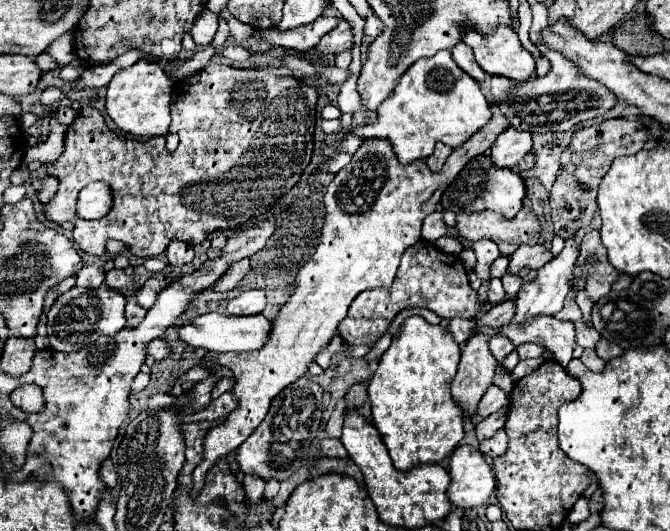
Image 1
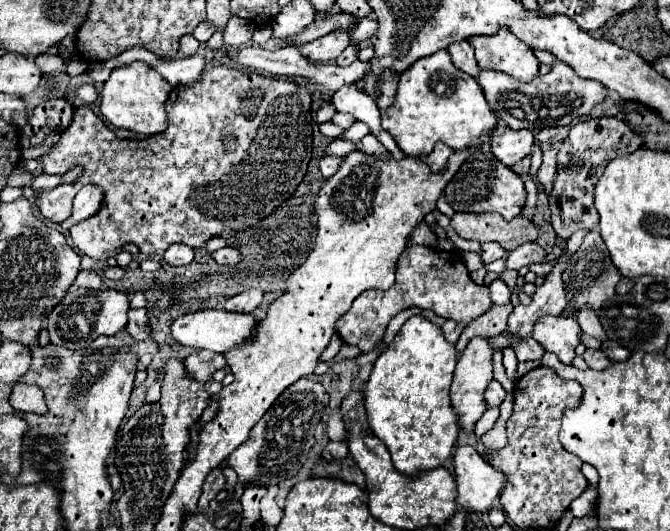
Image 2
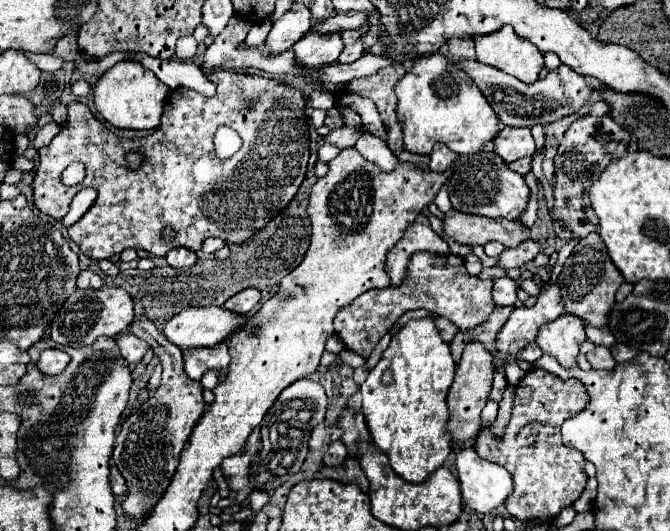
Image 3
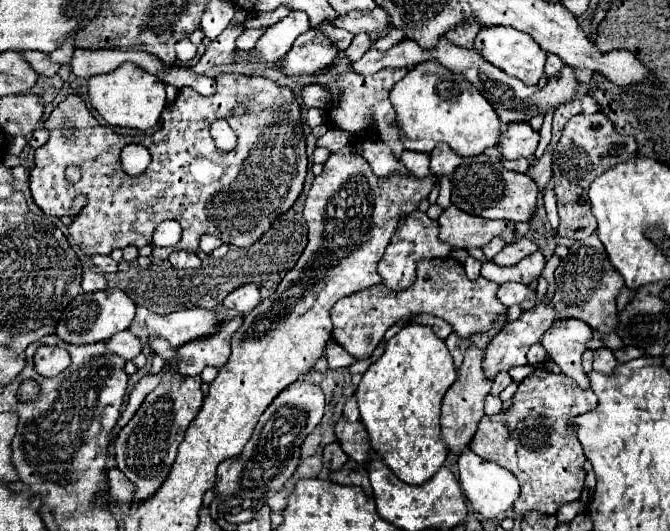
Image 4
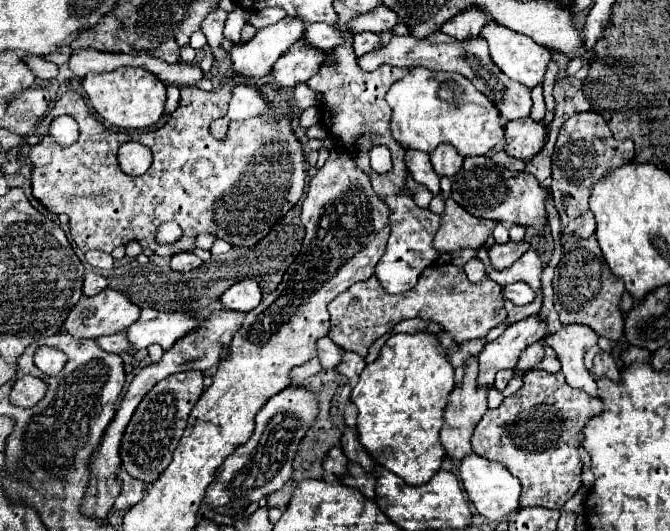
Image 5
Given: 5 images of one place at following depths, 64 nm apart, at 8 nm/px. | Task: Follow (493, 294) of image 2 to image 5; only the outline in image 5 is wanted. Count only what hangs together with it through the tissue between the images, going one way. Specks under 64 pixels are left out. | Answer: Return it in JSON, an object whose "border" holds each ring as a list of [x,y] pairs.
{"border":[[[514,282],[510,286],[504,286],[504,296],[510,298],[516,306],[524,306],[534,300],[534,292],[526,282]]]}

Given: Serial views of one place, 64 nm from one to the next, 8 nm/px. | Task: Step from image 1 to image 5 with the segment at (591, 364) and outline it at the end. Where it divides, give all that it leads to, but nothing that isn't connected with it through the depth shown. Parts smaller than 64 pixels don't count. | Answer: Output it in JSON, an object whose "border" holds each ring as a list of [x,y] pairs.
{"border":[[[600,352],[600,354],[594,358],[592,376],[596,376],[596,378],[608,378],[608,380],[620,382],[620,370],[618,370],[618,366],[616,366],[612,354]]]}

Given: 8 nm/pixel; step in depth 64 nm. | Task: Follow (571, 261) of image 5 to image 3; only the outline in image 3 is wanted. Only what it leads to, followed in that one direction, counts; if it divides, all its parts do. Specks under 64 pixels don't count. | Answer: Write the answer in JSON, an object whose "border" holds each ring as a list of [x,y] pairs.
{"border":[[[592,232],[584,240],[580,240],[574,248],[574,252],[568,256],[568,260],[562,266],[562,272],[558,274],[556,282],[560,284],[560,296],[564,310],[572,316],[582,318],[584,322],[596,326],[596,328],[606,328],[608,326],[608,312],[614,306],[614,294],[624,282],[620,276],[618,268],[612,264],[606,246],[602,238]]]}

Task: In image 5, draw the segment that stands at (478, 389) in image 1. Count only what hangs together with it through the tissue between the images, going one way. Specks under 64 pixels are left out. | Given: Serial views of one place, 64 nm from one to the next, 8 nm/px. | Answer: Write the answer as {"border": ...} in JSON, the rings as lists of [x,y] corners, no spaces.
{"border":[[[468,358],[464,380],[462,380],[460,386],[454,388],[454,392],[450,396],[450,402],[448,402],[448,408],[444,410],[444,426],[440,430],[440,440],[442,440],[442,446],[446,450],[446,456],[450,456],[454,460],[464,460],[464,456],[472,454],[472,444],[470,444],[472,432],[474,432],[476,424],[480,422],[480,418],[488,410],[488,404],[486,404],[488,390],[476,386],[476,376],[478,376],[478,360]]]}

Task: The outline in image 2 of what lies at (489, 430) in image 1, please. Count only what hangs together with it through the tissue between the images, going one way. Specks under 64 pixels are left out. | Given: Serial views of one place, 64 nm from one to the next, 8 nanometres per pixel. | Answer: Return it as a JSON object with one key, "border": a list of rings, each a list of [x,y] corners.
{"border":[[[486,408],[482,418],[476,424],[476,436],[482,436],[484,432],[488,432],[494,426],[496,418],[498,418],[498,408]]]}

